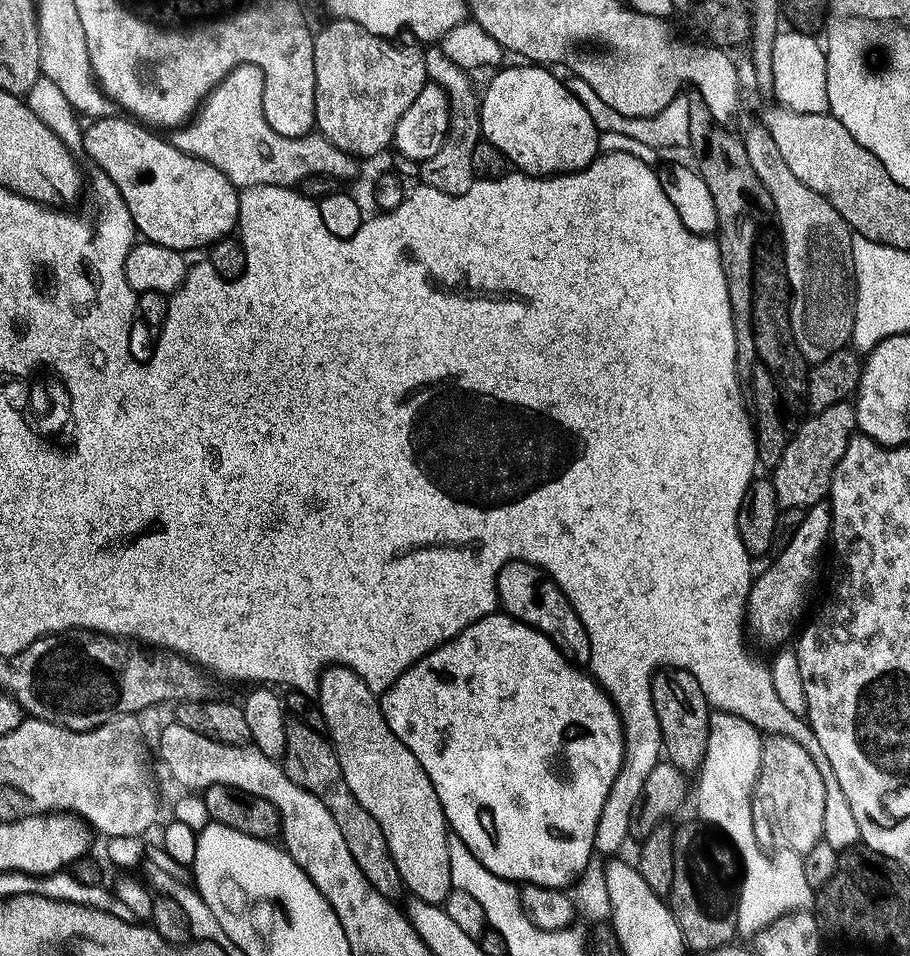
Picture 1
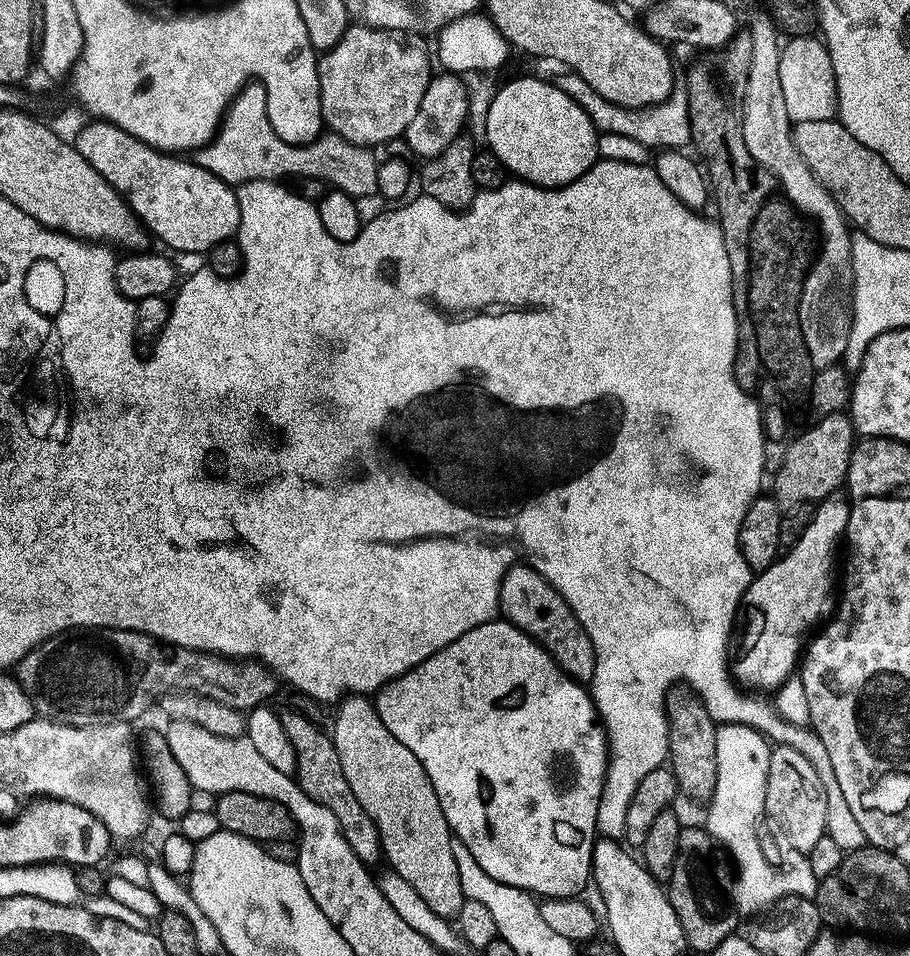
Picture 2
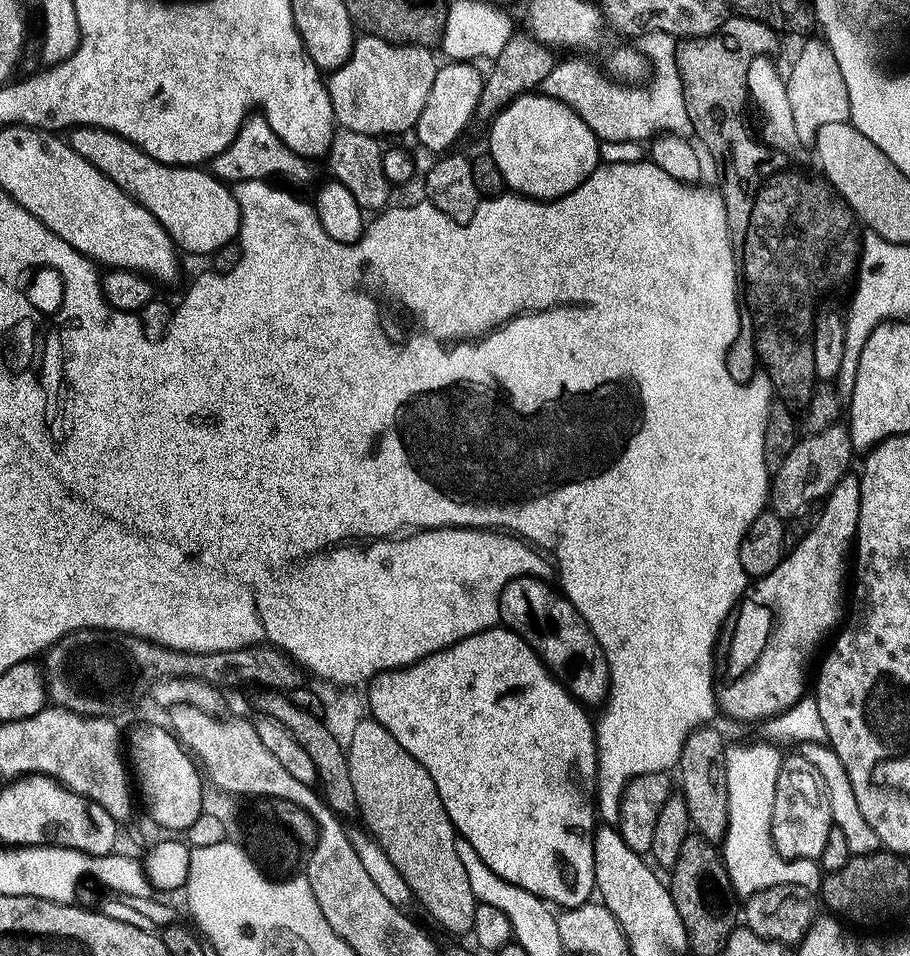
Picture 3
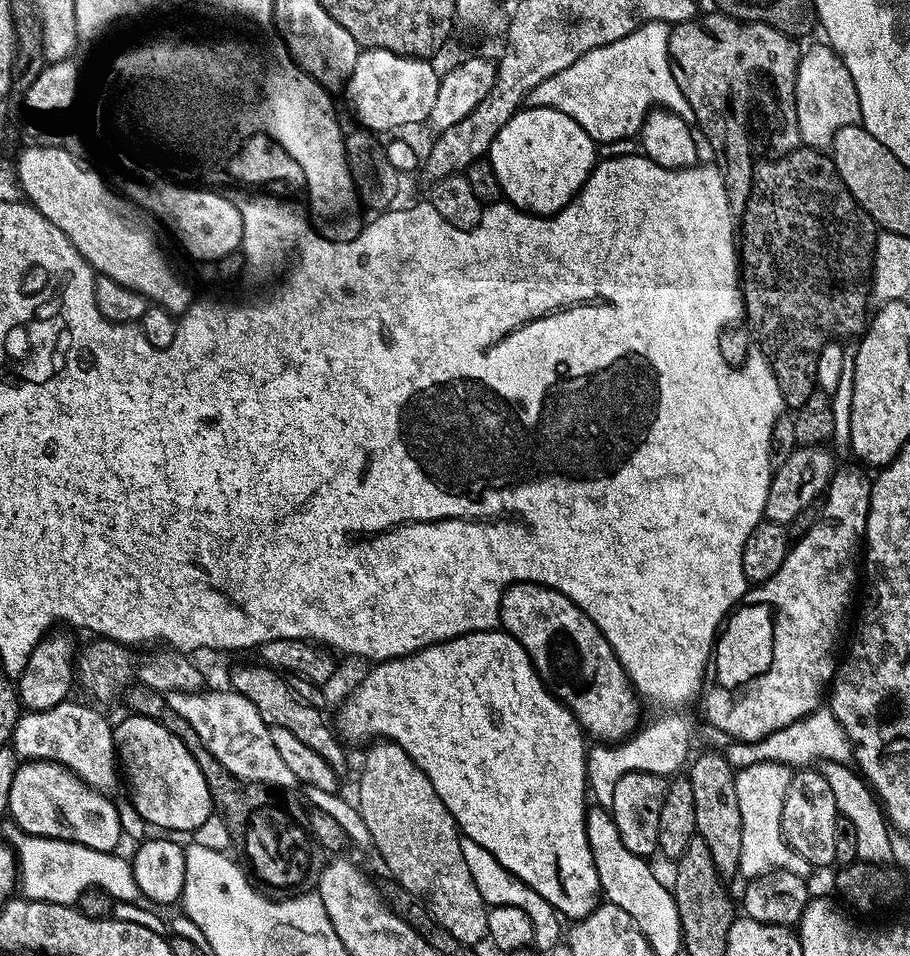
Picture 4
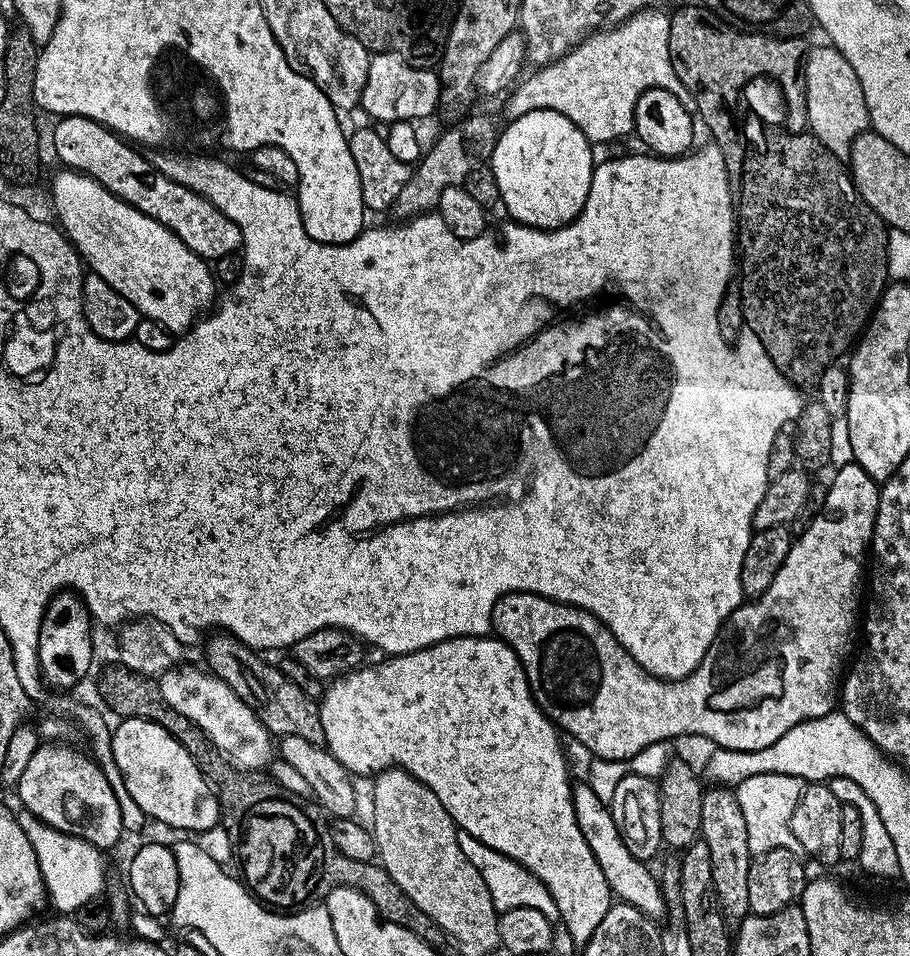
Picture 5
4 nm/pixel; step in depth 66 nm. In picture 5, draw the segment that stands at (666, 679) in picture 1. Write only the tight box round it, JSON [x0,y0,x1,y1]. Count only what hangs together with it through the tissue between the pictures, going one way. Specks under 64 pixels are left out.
[699,786,754,925]

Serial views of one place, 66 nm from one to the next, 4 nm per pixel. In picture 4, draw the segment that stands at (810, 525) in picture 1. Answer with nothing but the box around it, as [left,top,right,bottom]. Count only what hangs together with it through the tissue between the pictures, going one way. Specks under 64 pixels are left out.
[702,467,872,741]

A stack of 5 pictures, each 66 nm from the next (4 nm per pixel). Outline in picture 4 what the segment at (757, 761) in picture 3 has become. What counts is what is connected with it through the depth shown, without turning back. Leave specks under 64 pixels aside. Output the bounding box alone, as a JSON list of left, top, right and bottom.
[736,762,811,879]

